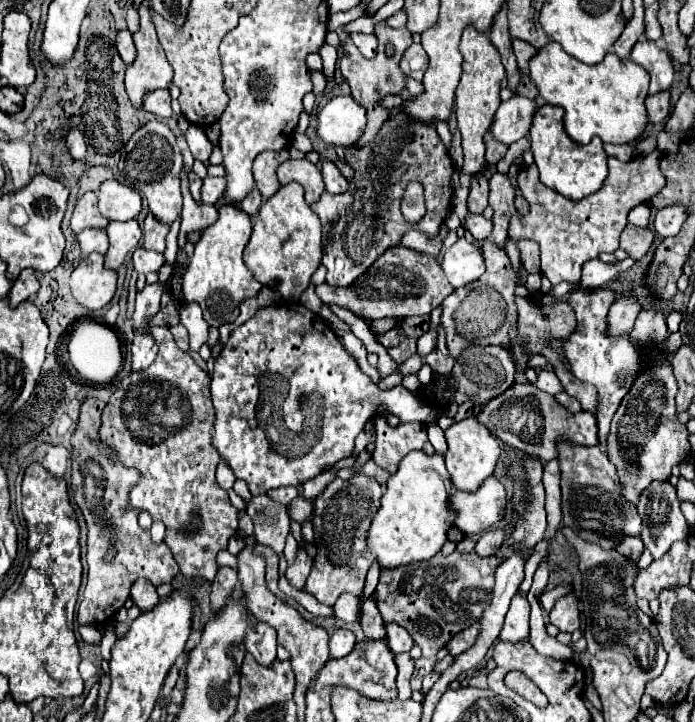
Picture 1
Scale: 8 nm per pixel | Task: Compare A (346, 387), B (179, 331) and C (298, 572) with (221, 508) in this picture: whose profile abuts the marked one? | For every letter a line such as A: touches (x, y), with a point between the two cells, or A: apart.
A: touches (214, 419)
B: touches (175, 342)
C: apart

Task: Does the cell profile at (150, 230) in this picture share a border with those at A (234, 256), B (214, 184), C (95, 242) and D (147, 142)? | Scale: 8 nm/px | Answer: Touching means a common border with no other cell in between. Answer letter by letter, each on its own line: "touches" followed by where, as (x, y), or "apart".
A: apart
B: apart
C: apart
D: touches (157, 219)

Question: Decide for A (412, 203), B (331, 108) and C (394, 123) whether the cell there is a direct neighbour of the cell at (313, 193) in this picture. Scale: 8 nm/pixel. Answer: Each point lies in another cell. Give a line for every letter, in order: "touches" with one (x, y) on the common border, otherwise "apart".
A: apart
B: apart
C: touches (318, 199)

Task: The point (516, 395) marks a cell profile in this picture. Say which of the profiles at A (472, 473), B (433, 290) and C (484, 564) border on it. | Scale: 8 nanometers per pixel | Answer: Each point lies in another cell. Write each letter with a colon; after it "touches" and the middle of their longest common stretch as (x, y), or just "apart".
A: touches (488, 430)
B: apart
C: apart

